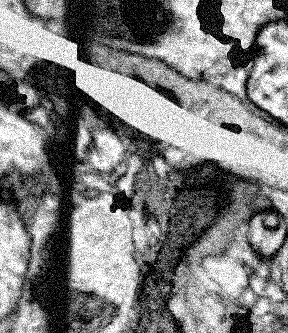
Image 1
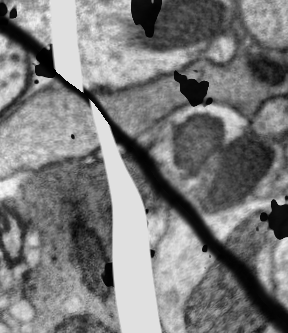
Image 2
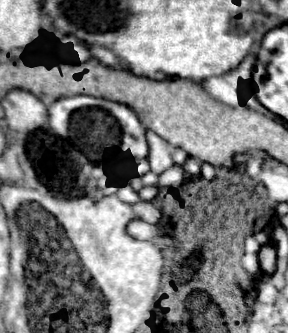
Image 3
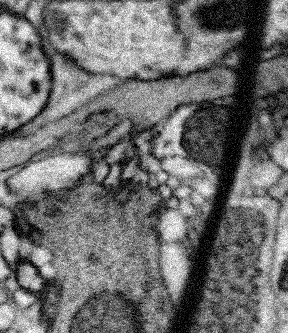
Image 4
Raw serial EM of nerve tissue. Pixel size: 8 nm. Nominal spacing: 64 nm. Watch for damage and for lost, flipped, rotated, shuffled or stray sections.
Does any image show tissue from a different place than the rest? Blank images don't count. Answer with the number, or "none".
none

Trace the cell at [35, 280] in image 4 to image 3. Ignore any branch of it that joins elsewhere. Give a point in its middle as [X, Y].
[266, 257]

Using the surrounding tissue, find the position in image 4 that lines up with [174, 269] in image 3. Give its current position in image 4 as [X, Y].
[142, 275]

